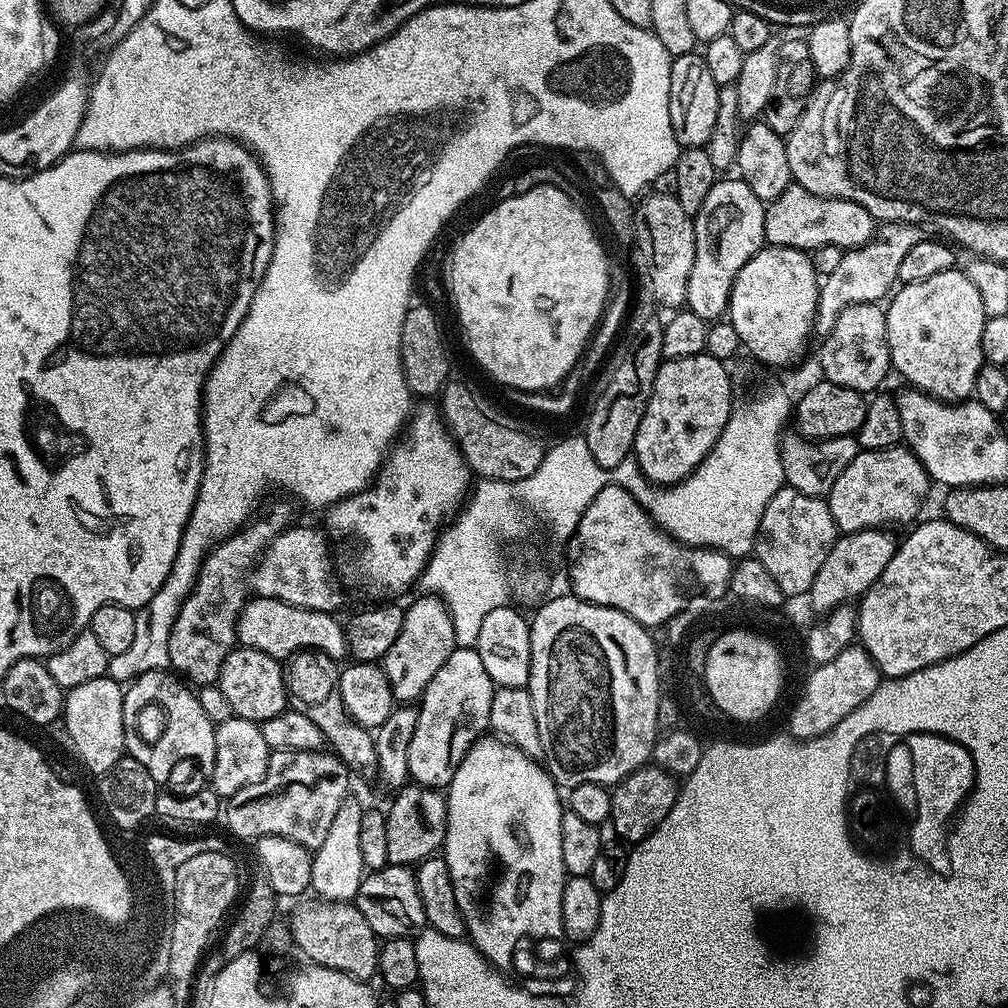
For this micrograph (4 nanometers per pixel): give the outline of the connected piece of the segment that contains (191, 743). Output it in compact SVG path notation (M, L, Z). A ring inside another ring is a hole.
M171 671L147 672L124 688L124 746L127 755L142 762L142 766L150 770L150 778L158 782L170 779L172 771L183 760L197 760L204 770L211 770L215 733L216 725L202 711L199 695Z

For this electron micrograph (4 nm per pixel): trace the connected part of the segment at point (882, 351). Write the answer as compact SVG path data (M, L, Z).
M879 303L875 304L851 304L838 314L838 322L823 337L824 345L820 348L820 368L824 371L823 379L838 386L849 387L863 394L872 394L892 368L892 355L888 345L888 331L886 330L887 311Z

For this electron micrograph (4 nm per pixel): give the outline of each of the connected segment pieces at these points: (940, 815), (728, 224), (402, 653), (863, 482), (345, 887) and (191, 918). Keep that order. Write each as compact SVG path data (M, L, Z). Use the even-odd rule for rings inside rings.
M915 732L905 737L904 746L912 751L914 789L916 791L916 808L911 821L913 824L910 828L908 843L916 847L918 854L922 854L934 866L942 868L944 866L944 855L948 853L947 833L951 820L967 799L973 788L973 782L976 780L973 756L969 754L964 746L954 742L953 739L946 738L944 735L930 734L929 732Z
M717 179L706 196L706 202L694 214L696 253L694 270L690 270L687 311L709 322L719 321L727 313L728 299L742 266L746 266L746 262L765 247L765 207L765 201L760 200L744 180Z
M420 594L420 597L404 609L402 634L394 646L386 650L382 667L390 681L393 701L416 702L423 696L430 678L442 670L442 662L458 647L454 638L454 622L448 613L448 607L440 601L439 596Z
M907 446L869 452L862 450L854 462L850 462L850 466L838 474L838 482L834 482L826 499L830 514L841 533L867 528L887 529L892 526L888 524L911 525L921 519L920 507L928 496L928 484L928 471Z
M349 794L338 806L338 814L334 814L334 822L322 846L312 852L312 887L311 891L322 900L355 901L358 886L363 882L366 869L362 862L362 850L359 845L359 835L362 827L362 814L365 805L355 800L355 795Z
M227 851L197 854L194 858L187 859L177 870L176 912L173 914L170 962L166 977L167 987L171 988L172 997L177 1002L184 1002L191 994L196 971L200 968L200 959L203 958L216 927L225 923L229 915L228 907L232 903L235 905L241 895L240 876L236 873L235 862L229 856Z

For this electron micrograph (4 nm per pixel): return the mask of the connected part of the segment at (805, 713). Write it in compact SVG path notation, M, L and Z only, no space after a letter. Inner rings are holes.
M853 644L837 658L817 665L812 671L788 722L789 735L799 740L820 737L838 722L853 715L882 679L876 663L859 644Z

